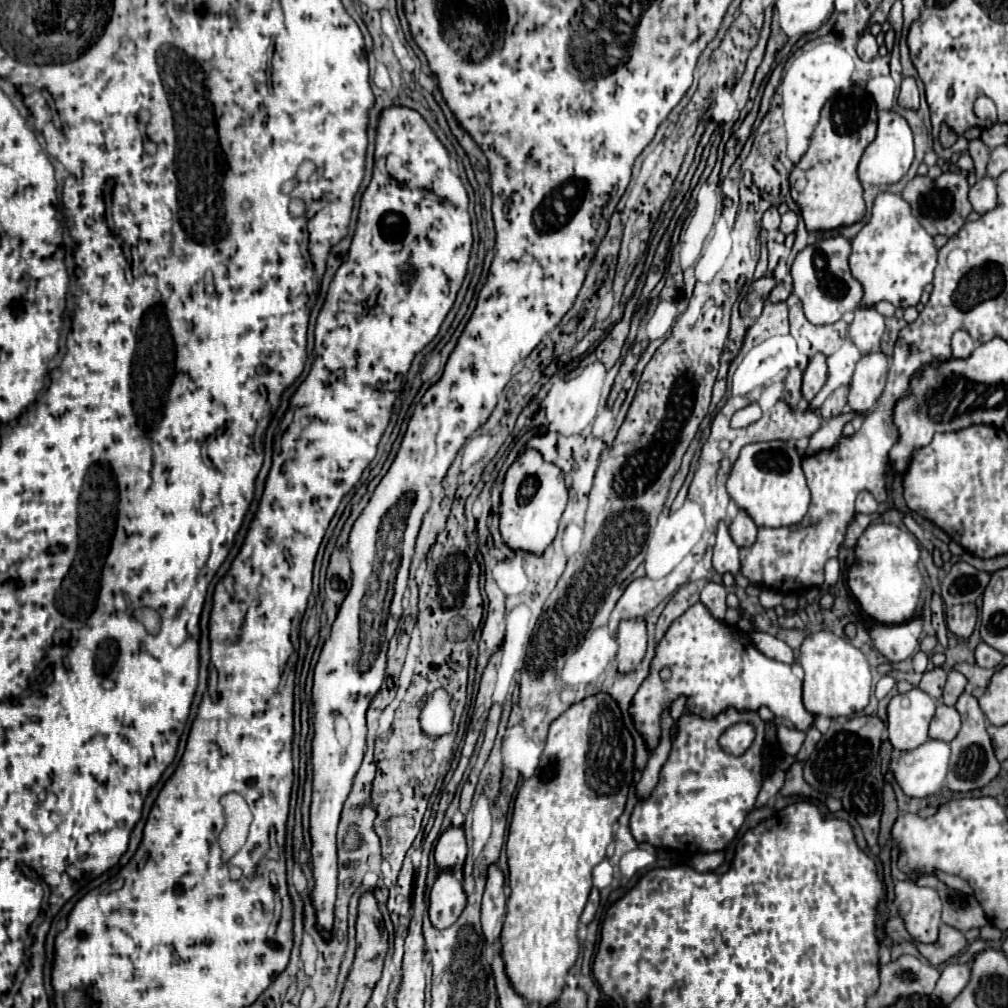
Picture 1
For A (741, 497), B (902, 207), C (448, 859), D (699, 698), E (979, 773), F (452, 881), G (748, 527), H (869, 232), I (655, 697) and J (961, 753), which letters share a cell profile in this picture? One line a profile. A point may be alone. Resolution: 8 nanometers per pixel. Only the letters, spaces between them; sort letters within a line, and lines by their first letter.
A
B H
C
D I
E J
F
G

